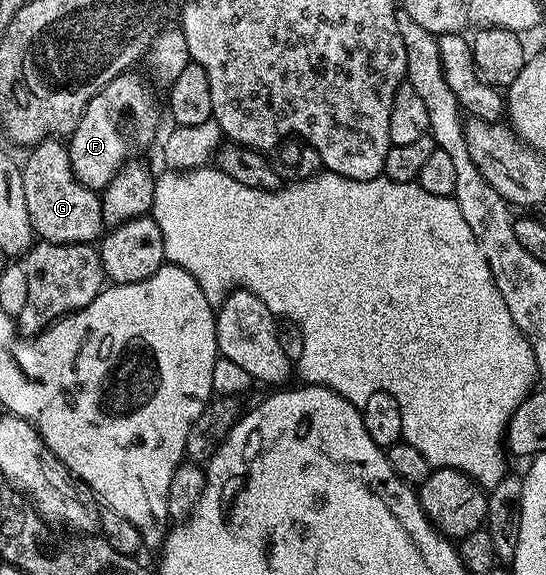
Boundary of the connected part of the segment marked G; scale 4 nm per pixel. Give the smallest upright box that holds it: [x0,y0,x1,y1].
[22,140,105,243]

